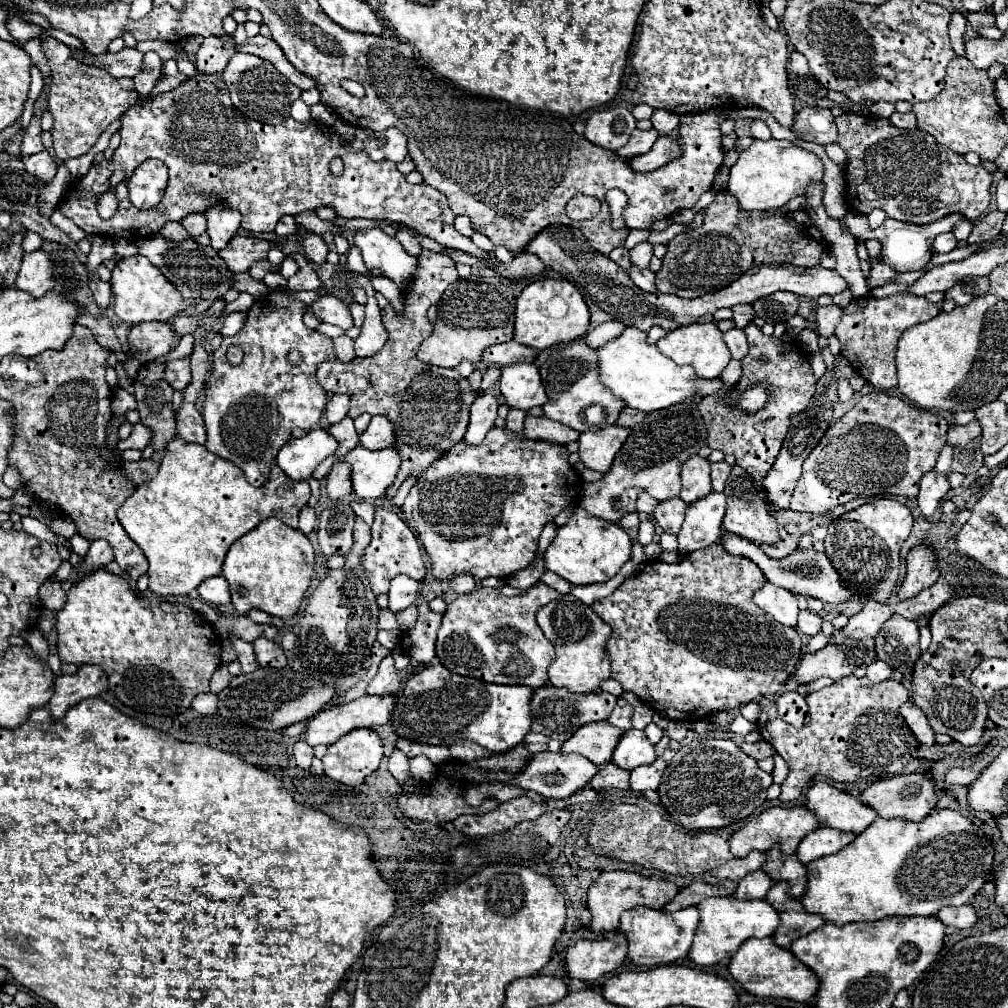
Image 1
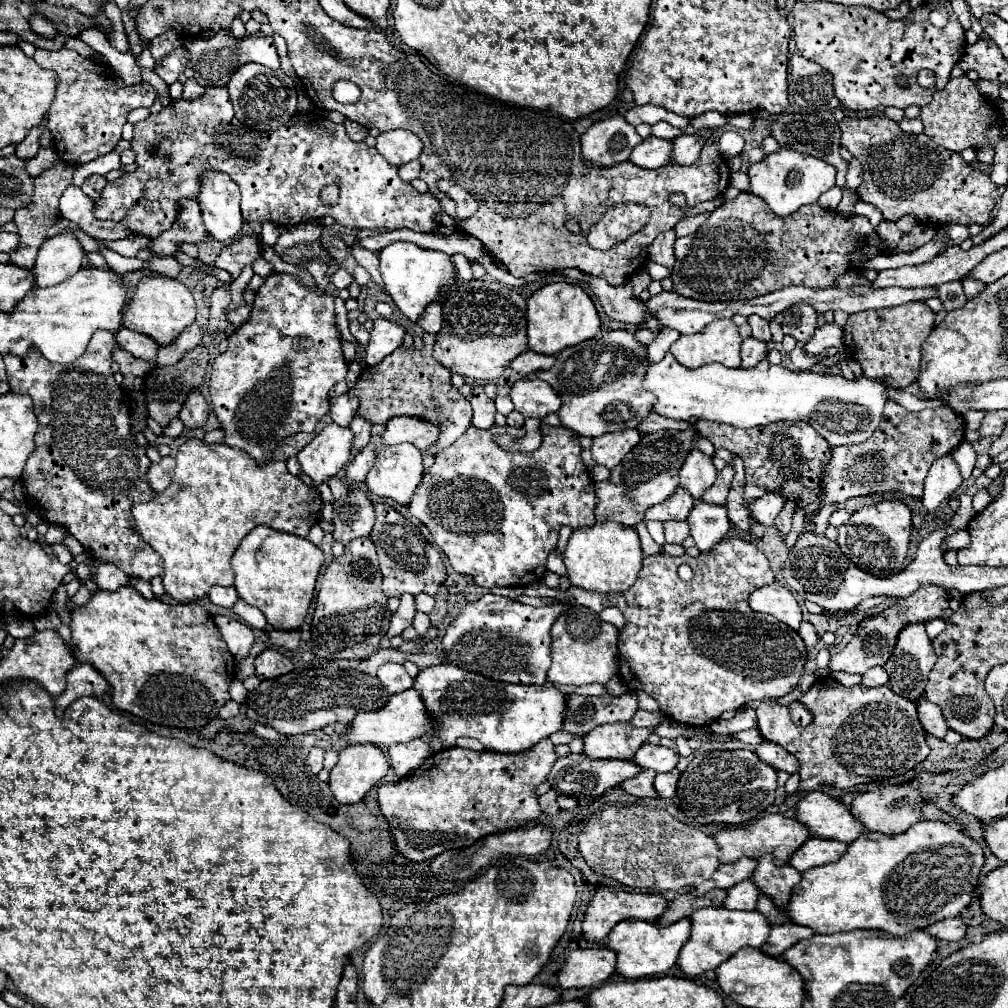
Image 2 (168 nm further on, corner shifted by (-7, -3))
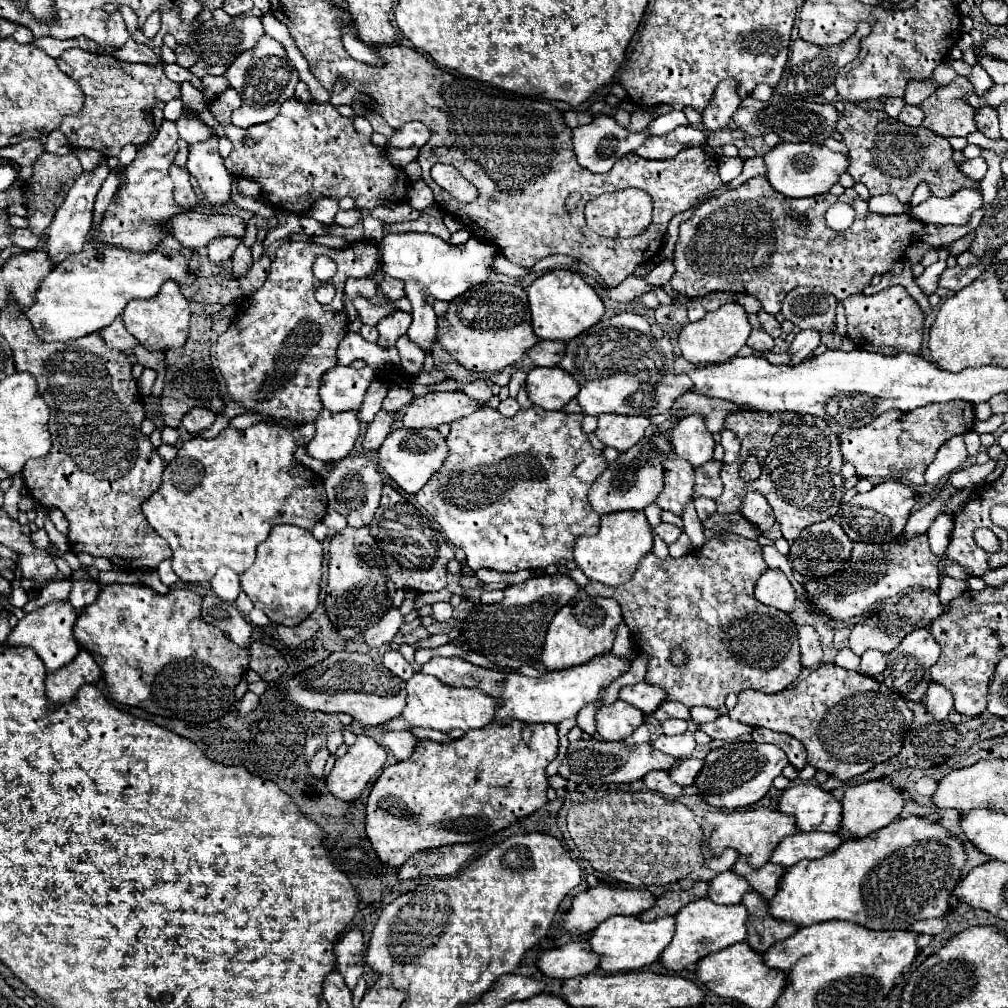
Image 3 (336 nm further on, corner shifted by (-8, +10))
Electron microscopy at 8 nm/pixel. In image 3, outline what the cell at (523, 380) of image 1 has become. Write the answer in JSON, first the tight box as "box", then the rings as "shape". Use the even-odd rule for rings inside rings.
{"box":[525,367,577,411],"shape":[[[533,367],[525,389],[537,407],[557,411],[577,395],[577,381],[559,367]]]}

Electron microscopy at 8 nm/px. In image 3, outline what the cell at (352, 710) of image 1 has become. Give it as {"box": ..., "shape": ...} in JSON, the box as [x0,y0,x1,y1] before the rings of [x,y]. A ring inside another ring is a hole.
{"box":[383,673,497,732],"shape":[[[415,673],[407,681],[407,705],[403,713],[383,725],[385,731],[407,731],[413,727],[423,727],[423,729],[433,729],[447,732],[453,728],[481,729],[487,723],[491,723],[491,717],[495,713],[497,701],[483,691],[477,689],[463,689],[463,687],[453,687],[445,689],[445,685],[439,679],[433,679],[431,675],[425,673]]]}

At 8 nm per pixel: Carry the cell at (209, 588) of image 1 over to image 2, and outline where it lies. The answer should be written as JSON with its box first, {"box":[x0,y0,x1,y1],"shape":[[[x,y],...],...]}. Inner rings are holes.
{"box":[208,586,238,608],"shape":[[[212,586],[210,592],[208,592],[208,598],[216,606],[232,608],[236,604],[236,600],[238,600],[238,592],[236,592],[234,586],[228,586],[228,588],[224,588],[224,586]]]}

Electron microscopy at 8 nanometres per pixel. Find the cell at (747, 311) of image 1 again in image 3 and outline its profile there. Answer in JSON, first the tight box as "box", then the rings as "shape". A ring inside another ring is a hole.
{"box":[757,311,781,337],"shape":[[[759,311],[757,313],[757,317],[759,317],[759,321],[761,321],[761,327],[771,335],[771,337],[779,337],[781,335],[781,325],[777,323],[777,319],[771,315],[771,313],[767,313],[767,311]]]}

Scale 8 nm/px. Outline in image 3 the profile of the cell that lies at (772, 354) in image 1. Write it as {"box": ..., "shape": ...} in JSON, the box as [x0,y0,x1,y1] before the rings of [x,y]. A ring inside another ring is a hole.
{"box":[717,411,843,541],"shape":[[[735,411],[729,413],[725,419],[725,429],[731,429],[739,441],[741,441],[741,457],[757,457],[761,475],[757,481],[743,483],[737,475],[741,463],[733,463],[729,467],[723,467],[721,479],[725,485],[725,491],[721,499],[717,499],[717,511],[719,513],[735,513],[737,509],[725,509],[725,499],[743,499],[745,491],[737,493],[739,489],[747,491],[759,491],[765,495],[765,499],[771,501],[777,513],[777,521],[781,523],[781,533],[787,541],[795,541],[807,525],[813,525],[817,521],[831,519],[839,511],[841,491],[843,491],[843,479],[841,479],[841,467],[843,467],[843,455],[839,451],[839,439],[829,427],[825,427],[823,419],[811,417],[811,415],[761,415],[751,411]],[[785,499],[791,499],[791,509],[779,509],[785,505]]]}

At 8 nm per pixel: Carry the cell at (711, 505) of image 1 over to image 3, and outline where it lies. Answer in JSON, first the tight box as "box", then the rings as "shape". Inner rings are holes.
{"box":[695,497,717,521],"shape":[[[695,497],[695,509],[697,509],[697,515],[701,521],[705,521],[707,517],[711,517],[717,509],[715,501],[709,499],[709,497]]]}

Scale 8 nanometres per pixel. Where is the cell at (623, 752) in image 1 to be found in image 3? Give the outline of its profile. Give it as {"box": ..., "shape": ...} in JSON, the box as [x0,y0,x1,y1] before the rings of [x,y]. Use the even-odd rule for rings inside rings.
{"box":[651,729,695,759],"shape":[[[689,729],[687,733],[683,735],[661,735],[659,739],[655,739],[651,743],[657,751],[665,753],[665,755],[671,755],[675,759],[685,759],[685,757],[691,757],[693,749],[695,749],[695,739],[693,739],[693,729]]]}

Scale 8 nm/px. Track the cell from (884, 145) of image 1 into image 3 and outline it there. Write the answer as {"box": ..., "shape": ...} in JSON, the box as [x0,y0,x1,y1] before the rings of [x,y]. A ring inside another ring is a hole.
{"box":[837,103,981,203],"shape":[[[845,103],[845,109],[839,113],[837,131],[843,135],[843,143],[849,147],[849,167],[847,173],[855,179],[855,183],[863,183],[871,195],[883,195],[891,193],[901,203],[909,203],[913,189],[917,183],[927,181],[935,197],[951,197],[961,189],[979,189],[981,183],[969,179],[953,161],[953,147],[949,141],[925,127],[911,127],[901,123],[899,119],[889,117],[885,111],[873,111],[873,109],[861,109],[853,103]]]}

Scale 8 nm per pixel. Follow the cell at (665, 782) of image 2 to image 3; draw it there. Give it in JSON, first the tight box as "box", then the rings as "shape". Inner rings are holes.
{"box":[667,759,701,787],"shape":[[[681,759],[667,773],[677,785],[687,787],[687,785],[693,785],[693,779],[697,777],[697,771],[701,771],[701,761],[699,759]]]}

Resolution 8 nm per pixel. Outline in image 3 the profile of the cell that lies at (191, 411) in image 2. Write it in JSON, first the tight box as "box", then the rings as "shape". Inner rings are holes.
{"box":[181,407,215,435],"shape":[[[193,407],[189,413],[185,413],[181,425],[183,425],[189,433],[197,435],[199,431],[209,429],[209,427],[213,425],[213,421],[215,421],[215,413],[213,413],[213,411],[209,411],[207,407]]]}

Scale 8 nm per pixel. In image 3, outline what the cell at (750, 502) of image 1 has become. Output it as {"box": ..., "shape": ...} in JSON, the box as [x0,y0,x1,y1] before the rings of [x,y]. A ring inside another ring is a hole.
{"box":[721,429,741,463],"shape":[[[723,429],[721,431],[721,445],[725,449],[725,457],[723,457],[723,463],[733,463],[739,459],[739,449],[741,449],[741,443],[739,439],[733,435],[733,431],[727,431]]]}

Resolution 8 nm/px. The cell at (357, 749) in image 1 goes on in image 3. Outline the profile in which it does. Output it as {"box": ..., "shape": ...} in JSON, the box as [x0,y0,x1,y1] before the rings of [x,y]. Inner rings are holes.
{"box":[327,735,387,801],"shape":[[[357,735],[355,745],[335,761],[333,771],[329,773],[327,787],[329,791],[343,801],[355,801],[371,781],[371,777],[383,769],[387,761],[387,751],[375,743],[369,735]]]}

